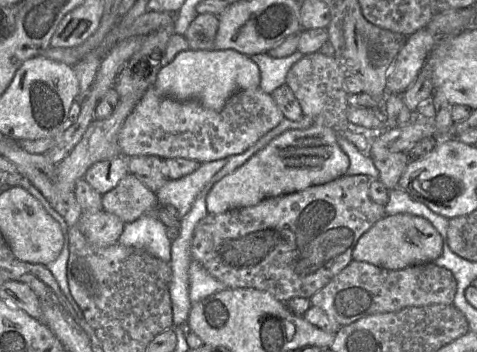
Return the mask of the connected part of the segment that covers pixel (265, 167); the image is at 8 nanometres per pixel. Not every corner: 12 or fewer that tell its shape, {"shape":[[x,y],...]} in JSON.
{"shape":[[285,131],[213,186],[208,213],[344,176],[337,132]]}

